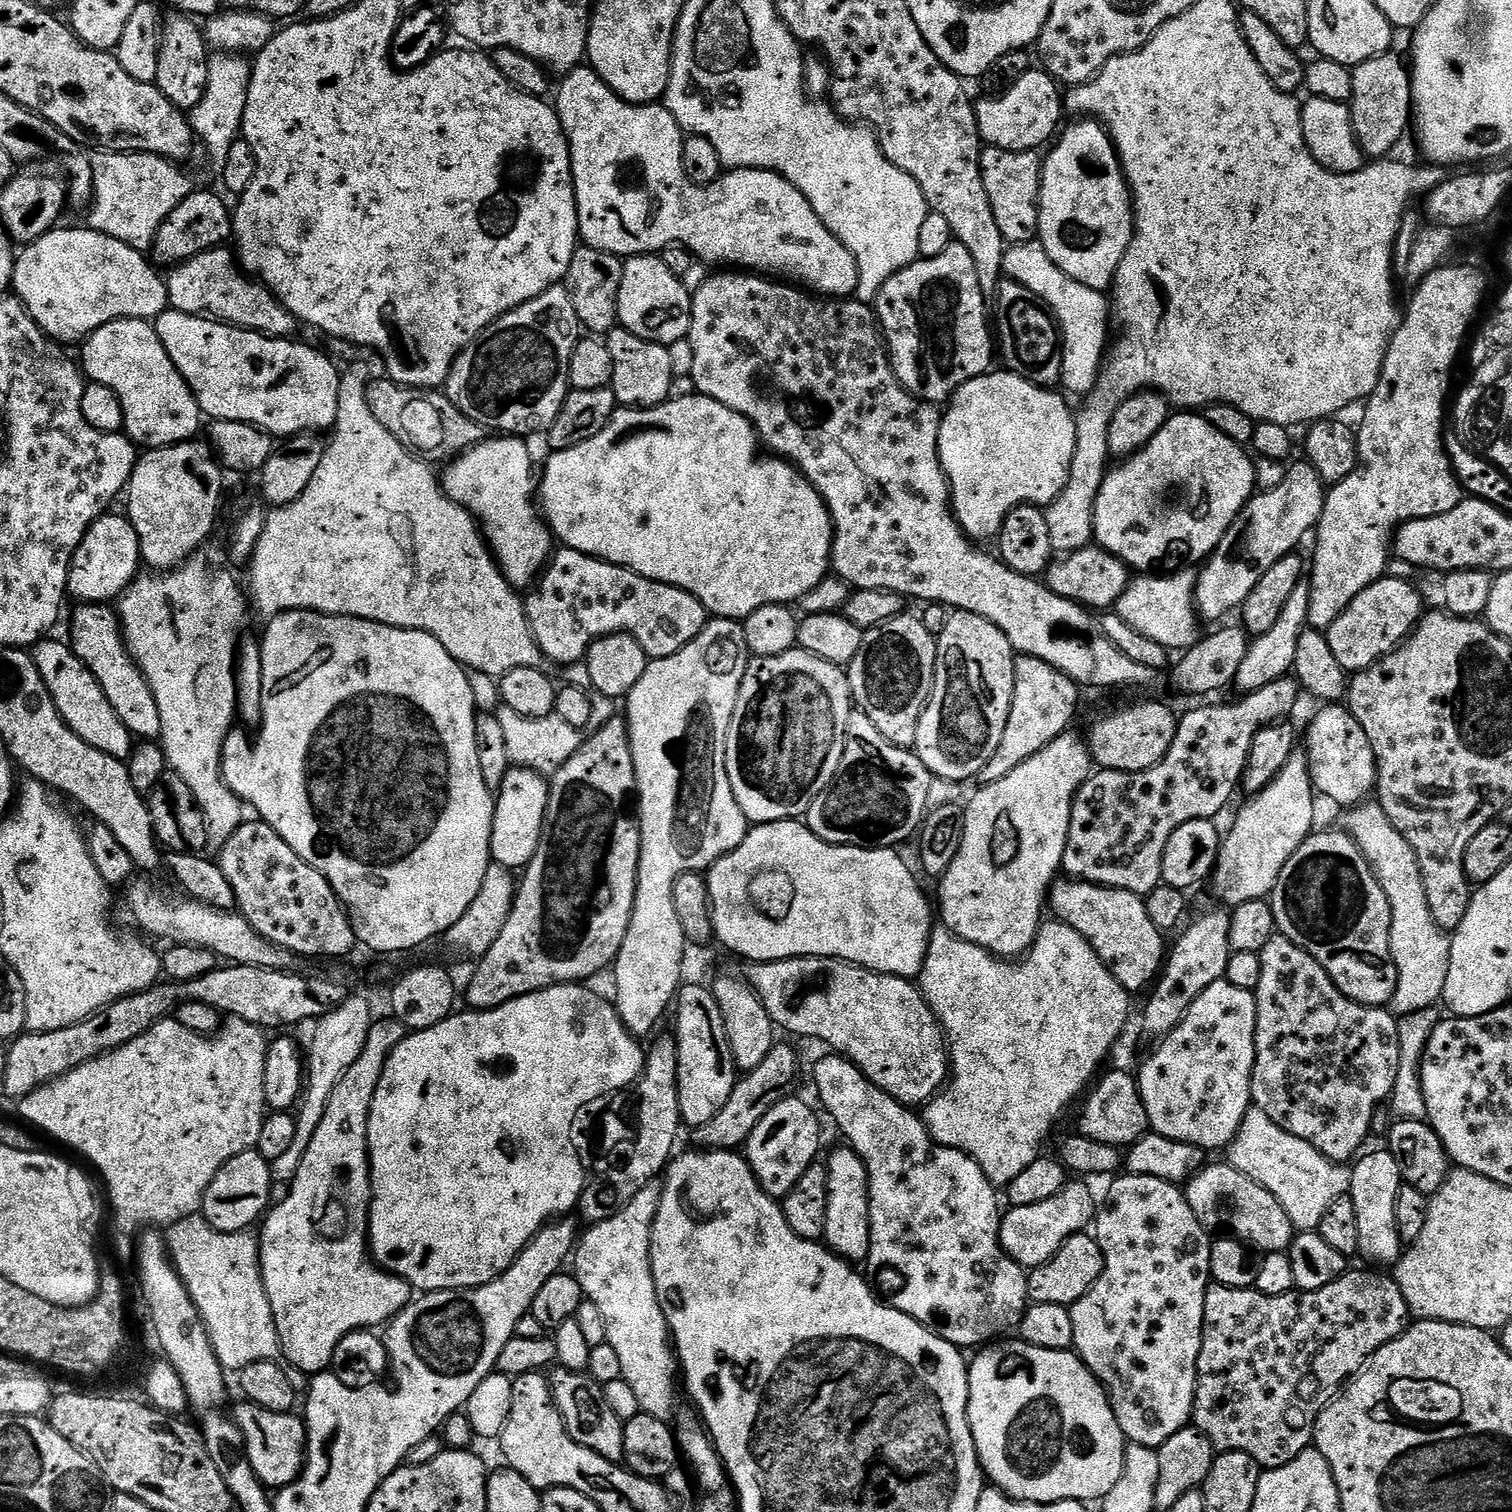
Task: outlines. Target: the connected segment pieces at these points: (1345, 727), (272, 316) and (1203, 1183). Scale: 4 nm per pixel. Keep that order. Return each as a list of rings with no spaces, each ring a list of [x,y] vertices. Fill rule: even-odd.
[[[1324,706],[1312,720],[1308,728],[1308,769],[1312,779],[1312,787],[1321,797],[1333,800],[1343,806],[1359,806],[1369,799],[1376,791],[1376,759],[1374,750],[1366,738],[1366,730],[1358,726],[1358,722],[1344,706]]]
[[[217,246],[198,254],[194,258],[175,265],[167,273],[168,302],[175,311],[191,316],[200,316],[204,320],[218,320],[234,328],[247,328],[249,332],[260,332],[264,336],[288,338],[298,328],[298,322],[280,304],[276,296],[260,283],[259,279],[245,274],[235,255],[227,252],[227,247]]]
[[[1227,1162],[1205,1163],[1204,1167],[1199,1168],[1186,1181],[1186,1195],[1190,1210],[1194,1210],[1194,1218],[1198,1218],[1198,1222],[1202,1222],[1202,1226],[1206,1229],[1229,1228],[1232,1231],[1229,1233],[1235,1239],[1244,1241],[1245,1244],[1264,1254],[1287,1252],[1292,1244],[1294,1229],[1290,1218],[1286,1218],[1286,1210],[1282,1210],[1282,1202],[1278,1202],[1278,1198],[1274,1198],[1274,1194],[1270,1194],[1270,1190],[1258,1186],[1258,1182],[1254,1182],[1254,1178],[1246,1178],[1246,1174],[1242,1174],[1233,1164]]]

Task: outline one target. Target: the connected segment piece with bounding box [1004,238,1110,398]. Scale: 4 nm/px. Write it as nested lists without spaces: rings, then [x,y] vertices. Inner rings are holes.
[[[1038,238],[1005,247],[1004,276],[1009,280],[1017,280],[1022,286],[1026,286],[1026,290],[1034,290],[1034,294],[1038,294],[1038,298],[1042,298],[1042,302],[1046,302],[1046,306],[1050,306],[1050,310],[1056,316],[1056,321],[1060,323],[1060,338],[1066,365],[1060,372],[1060,384],[1065,393],[1073,392],[1074,395],[1080,396],[1079,398],[1087,397],[1089,392],[1096,389],[1100,369],[1104,366],[1106,353],[1110,348],[1110,335],[1108,336],[1108,328],[1110,329],[1109,297],[1090,286],[1082,286],[1082,282],[1074,282],[1074,278],[1070,278],[1070,274],[1061,270],[1050,258],[1050,254],[1046,254],[1044,243]]]

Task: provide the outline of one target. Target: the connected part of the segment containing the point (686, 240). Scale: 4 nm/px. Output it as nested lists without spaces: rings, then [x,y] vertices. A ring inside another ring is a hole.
[[[581,66],[576,68],[573,72],[567,73],[563,77],[564,80],[560,84],[560,89],[556,92],[556,100],[554,99],[554,107],[556,109],[556,117],[560,120],[560,125],[564,131],[564,136],[568,139],[568,149],[570,150],[570,162],[572,163],[572,177],[574,178],[574,190],[576,191],[576,209],[578,210],[578,226],[580,227],[579,239],[583,241],[587,247],[593,248],[594,250],[602,250],[603,252],[609,252],[615,256],[621,258],[627,258],[630,256],[643,256],[645,254],[658,254],[663,248],[669,248],[671,244],[680,244],[684,248],[687,248],[692,253],[693,257],[697,261],[700,260],[704,264],[724,264],[720,266],[727,266],[732,270],[751,270],[756,274],[763,274],[768,278],[779,278],[784,282],[791,282],[793,285],[799,286],[801,289],[807,290],[812,294],[819,294],[824,298],[848,298],[853,295],[858,286],[858,266],[856,265],[856,259],[854,254],[850,254],[850,250],[846,250],[846,246],[842,246],[842,242],[834,234],[830,234],[830,230],[822,222],[822,218],[818,218],[818,214],[814,214],[814,206],[810,206],[808,201],[803,194],[797,190],[789,182],[785,176],[781,176],[779,172],[769,172],[767,168],[734,168],[725,171],[717,180],[710,182],[709,184],[695,184],[690,182],[690,178],[686,178],[686,170],[682,166],[682,146],[686,139],[686,133],[683,128],[678,126],[676,119],[670,114],[670,110],[665,108],[663,103],[653,102],[650,104],[631,104],[628,100],[624,100],[614,90],[610,90],[610,86],[606,82],[602,82],[602,78],[596,73],[590,66]]]

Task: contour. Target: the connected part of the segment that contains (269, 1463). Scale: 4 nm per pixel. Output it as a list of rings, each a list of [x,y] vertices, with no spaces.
[[[251,1402],[243,1403],[237,1406],[236,1412],[234,1411],[234,1419],[244,1436],[244,1448],[248,1451],[248,1461],[250,1466],[254,1468],[254,1474],[262,1481],[264,1487],[269,1490],[279,1490],[288,1484],[292,1484],[300,1477],[300,1472],[304,1469],[306,1429],[303,1419],[292,1412],[271,1412]]]

